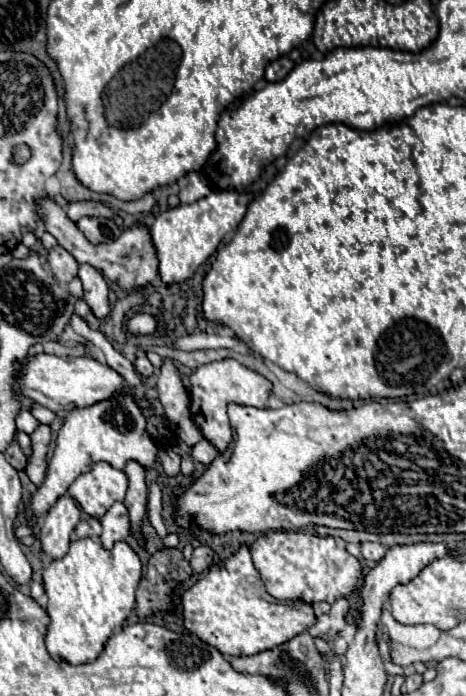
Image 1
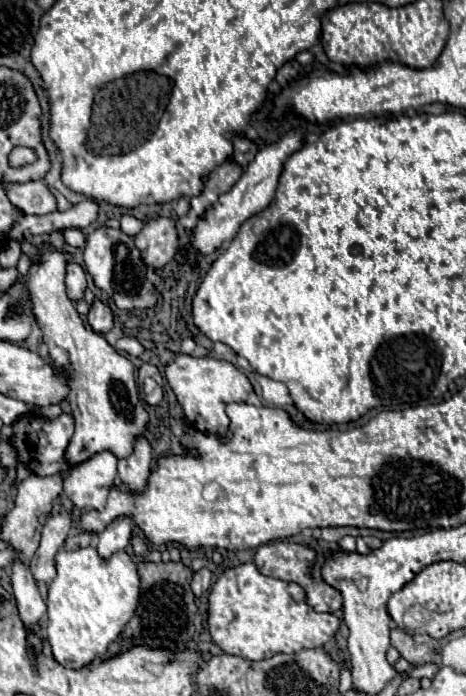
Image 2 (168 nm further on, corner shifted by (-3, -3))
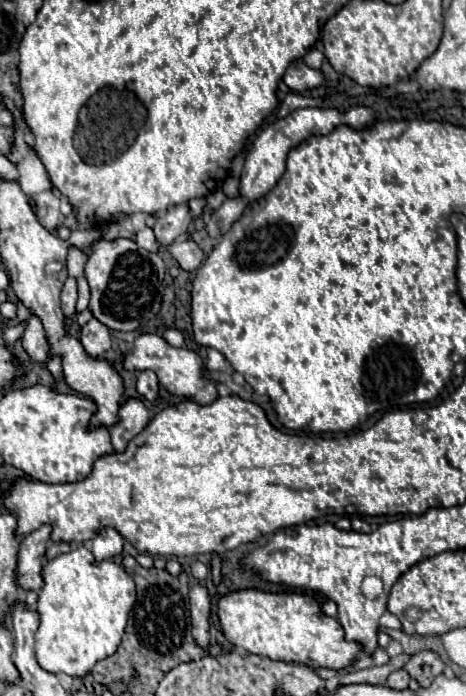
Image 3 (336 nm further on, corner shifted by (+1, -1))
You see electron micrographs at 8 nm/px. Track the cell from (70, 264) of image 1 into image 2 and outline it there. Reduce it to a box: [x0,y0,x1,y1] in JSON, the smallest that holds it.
[65,263,87,301]

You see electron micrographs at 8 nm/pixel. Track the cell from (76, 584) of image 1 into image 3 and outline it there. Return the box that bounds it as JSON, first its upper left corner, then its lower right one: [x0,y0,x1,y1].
[35,547,135,677]

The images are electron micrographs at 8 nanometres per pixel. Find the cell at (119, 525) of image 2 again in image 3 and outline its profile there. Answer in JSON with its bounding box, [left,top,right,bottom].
[91,527,123,561]

